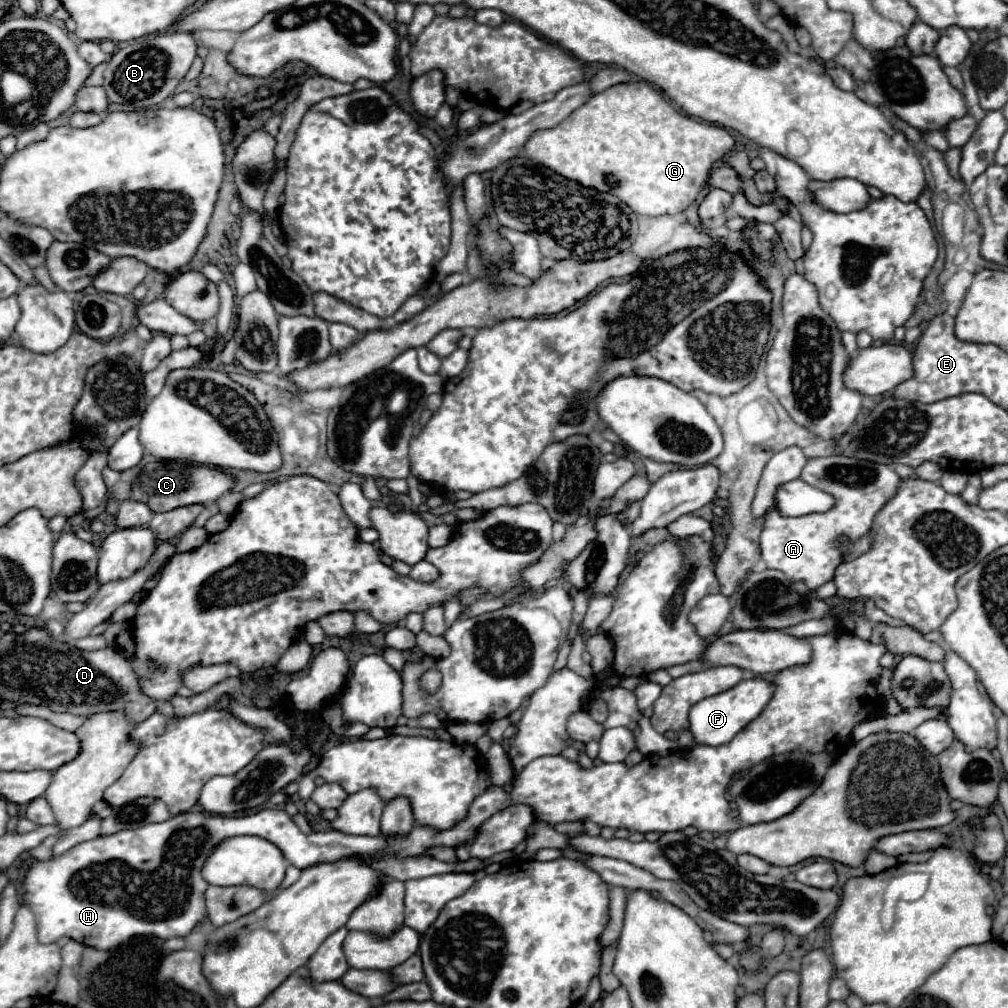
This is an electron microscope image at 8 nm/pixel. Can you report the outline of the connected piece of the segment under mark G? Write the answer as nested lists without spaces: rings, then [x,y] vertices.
[[[629,82],[611,86],[595,94],[587,104],[577,108],[561,124],[549,130],[537,130],[525,142],[523,152],[527,158],[571,178],[587,188],[599,192],[611,192],[621,202],[627,202],[635,214],[641,216],[663,216],[679,214],[691,206],[707,182],[713,164],[723,160],[733,150],[731,134],[715,124],[705,124],[681,114],[673,104],[647,82]]]

